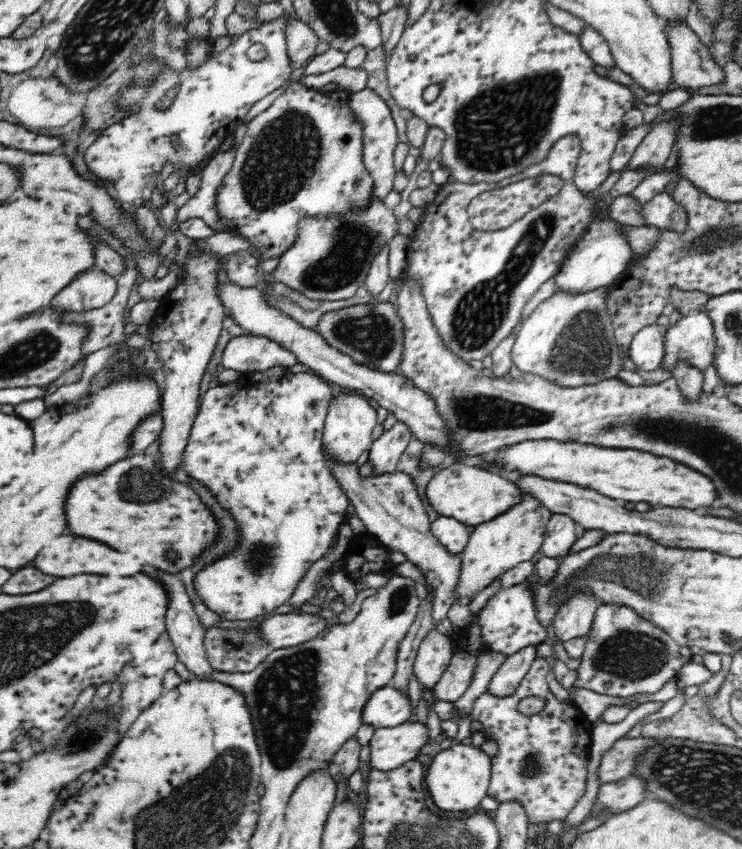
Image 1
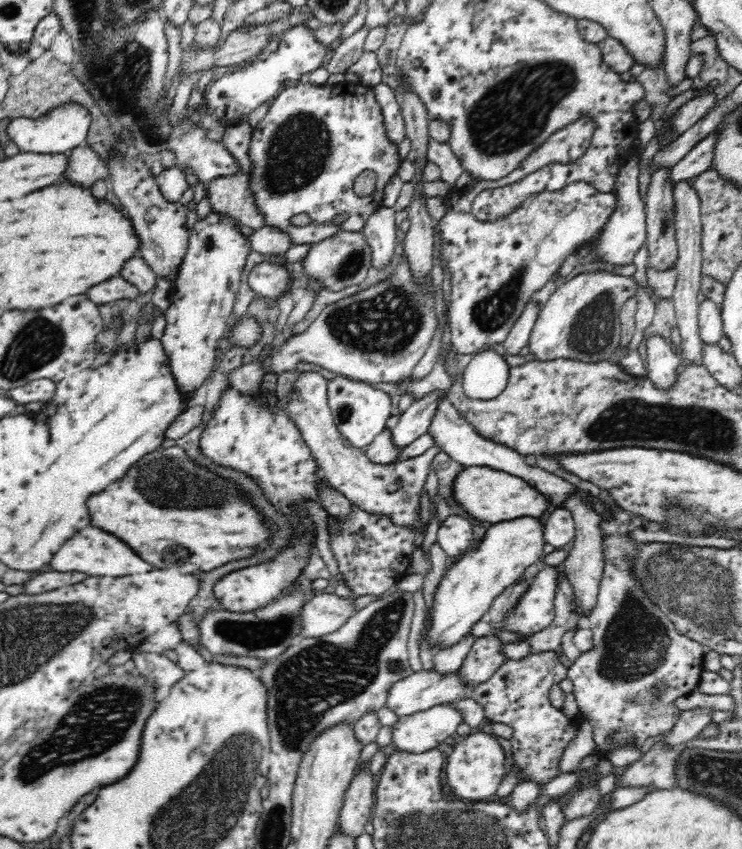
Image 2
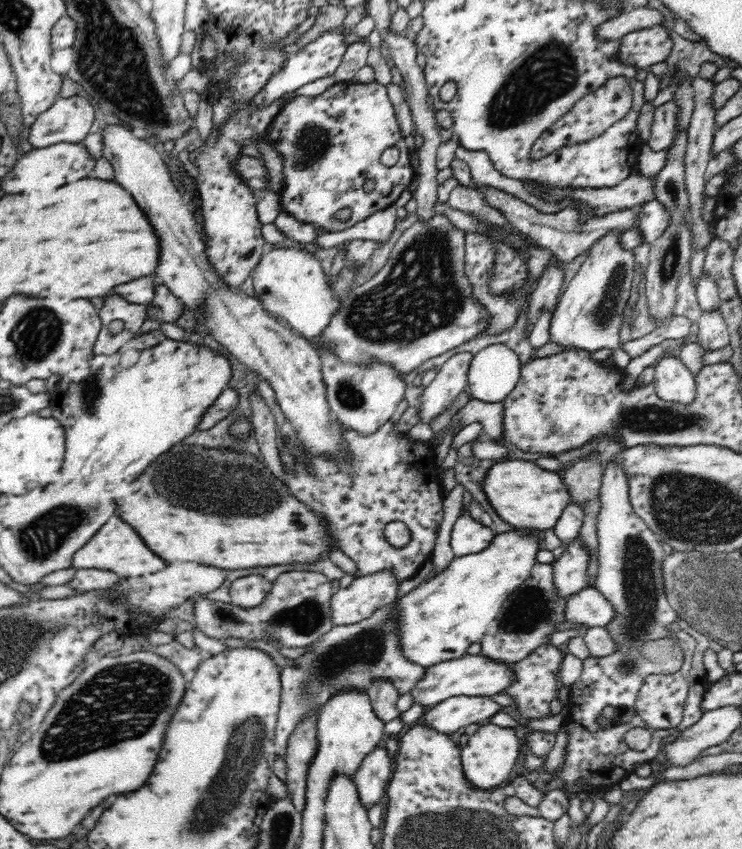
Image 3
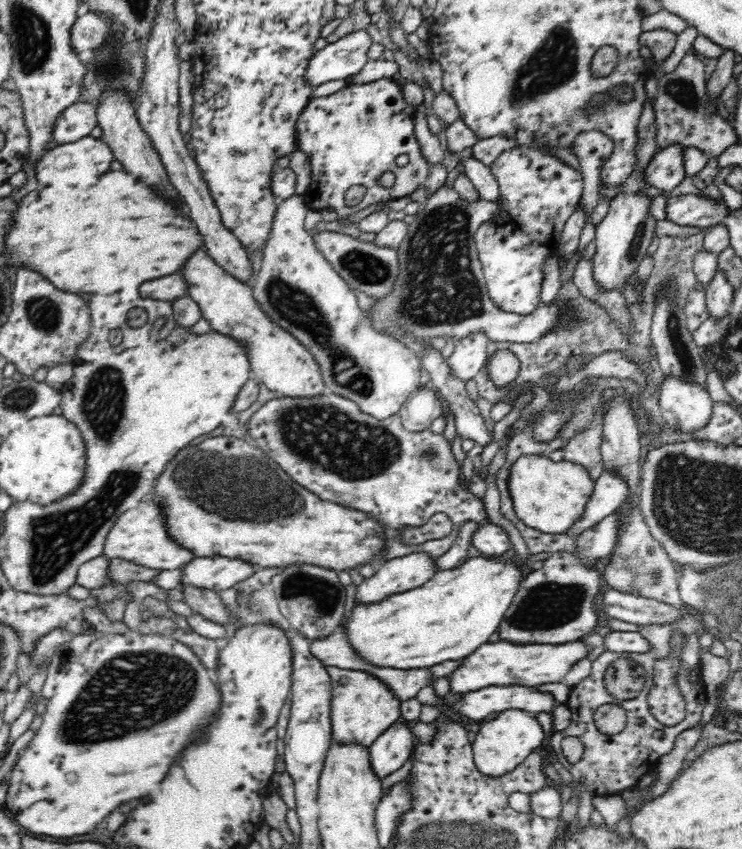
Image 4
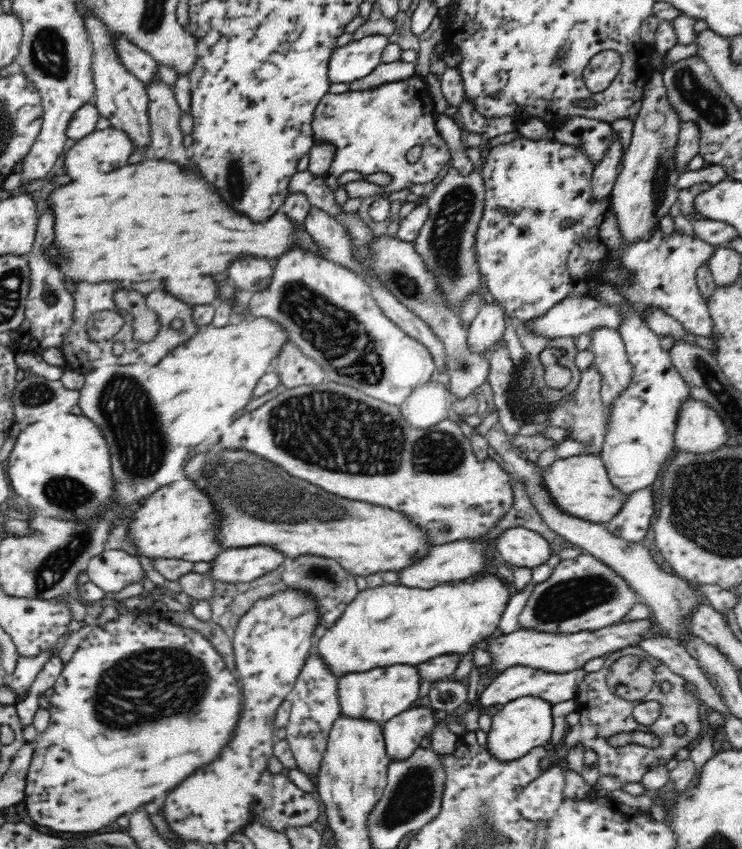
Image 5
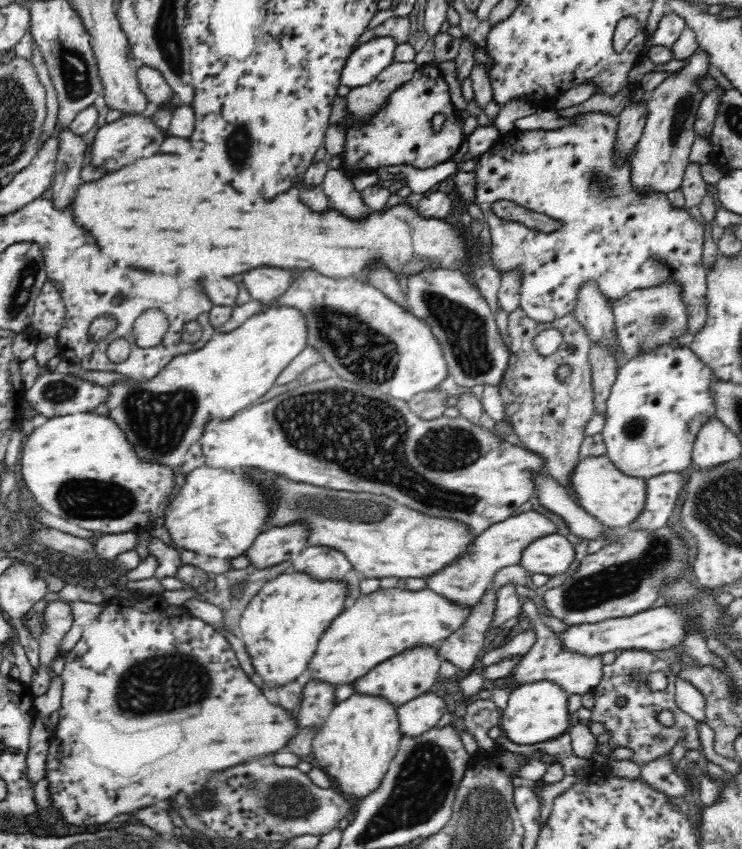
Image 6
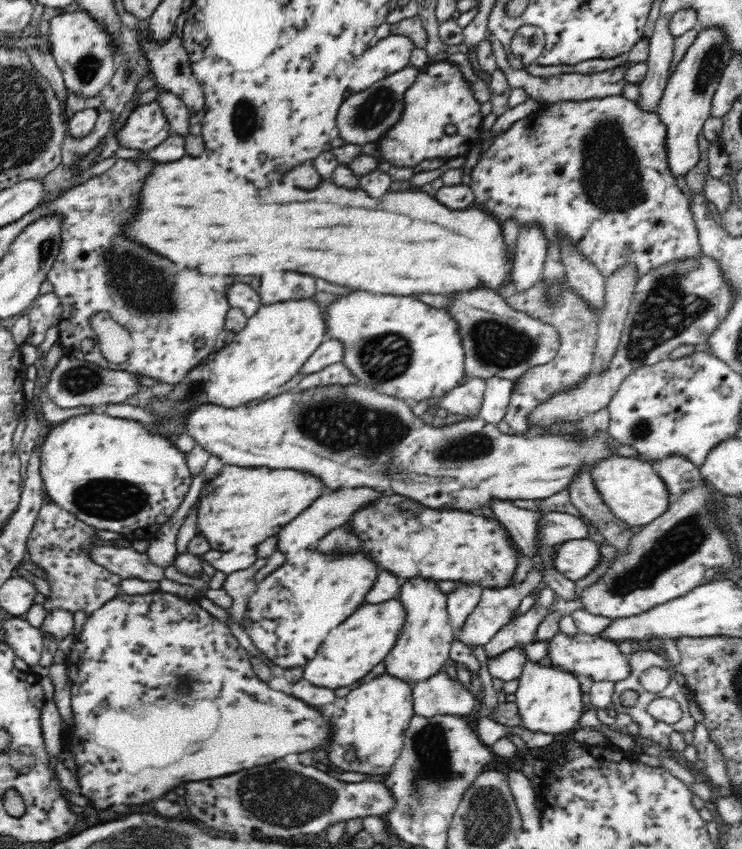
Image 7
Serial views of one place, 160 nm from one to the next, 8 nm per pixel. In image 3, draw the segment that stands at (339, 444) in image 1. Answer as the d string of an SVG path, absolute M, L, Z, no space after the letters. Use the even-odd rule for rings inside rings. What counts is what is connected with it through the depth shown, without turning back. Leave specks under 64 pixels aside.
M320 347L316 348L316 351L321 356L328 406L343 428L352 429L362 436L368 436L374 434L392 418L392 414L396 412L398 404L404 398L405 386L402 376L396 375L390 365L386 365L386 363L376 363L371 367L366 367L366 365L342 365L342 361L338 361L336 355L332 355L332 353L328 353L328 351L320 349Z

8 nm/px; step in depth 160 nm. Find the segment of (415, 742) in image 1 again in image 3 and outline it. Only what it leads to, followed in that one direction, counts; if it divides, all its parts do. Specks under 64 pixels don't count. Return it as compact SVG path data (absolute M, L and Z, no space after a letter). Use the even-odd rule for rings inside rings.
M455 696L425 708L416 723L449 736L462 726L486 723L498 710L502 708L487 696Z

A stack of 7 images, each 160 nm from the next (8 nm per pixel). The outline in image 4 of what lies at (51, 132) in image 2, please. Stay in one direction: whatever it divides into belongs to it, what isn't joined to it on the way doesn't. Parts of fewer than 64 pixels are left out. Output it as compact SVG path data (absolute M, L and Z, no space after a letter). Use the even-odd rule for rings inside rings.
M74 102L60 111L52 126L53 140L58 145L77 142L89 136L97 125L97 107L88 102Z

